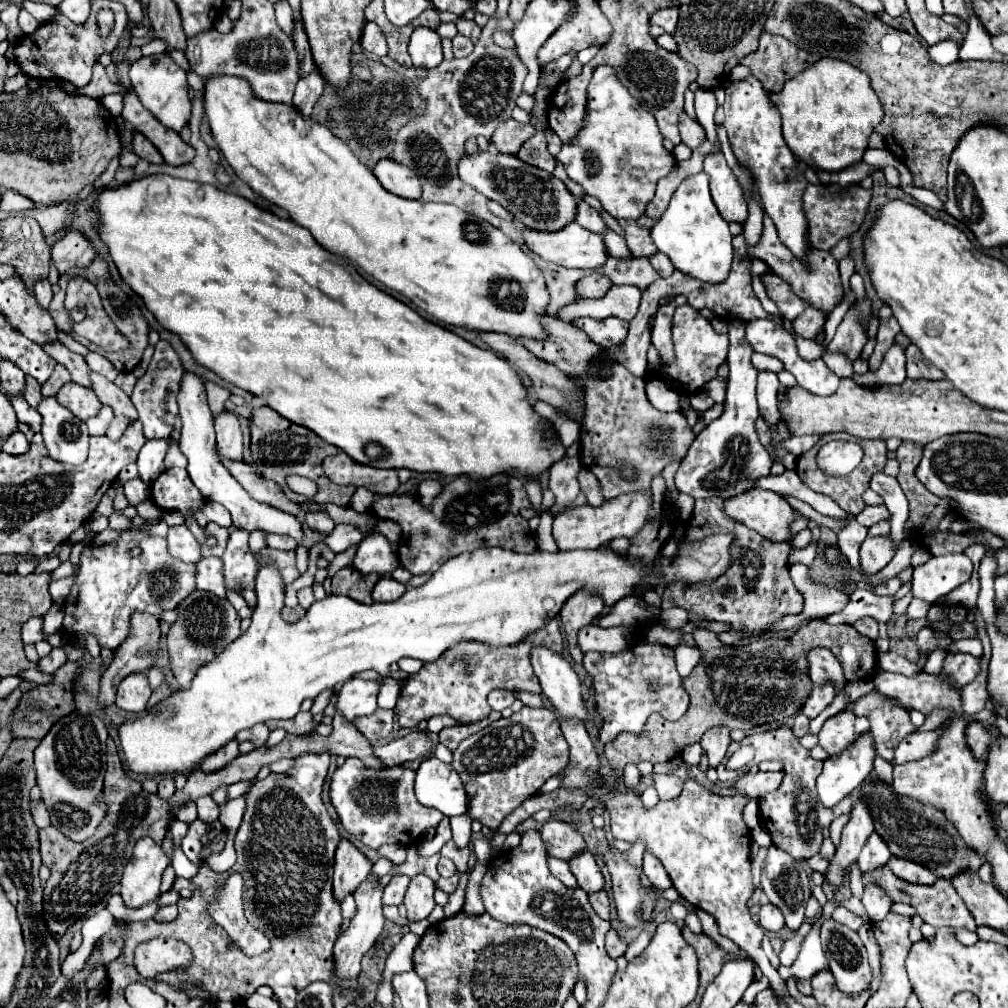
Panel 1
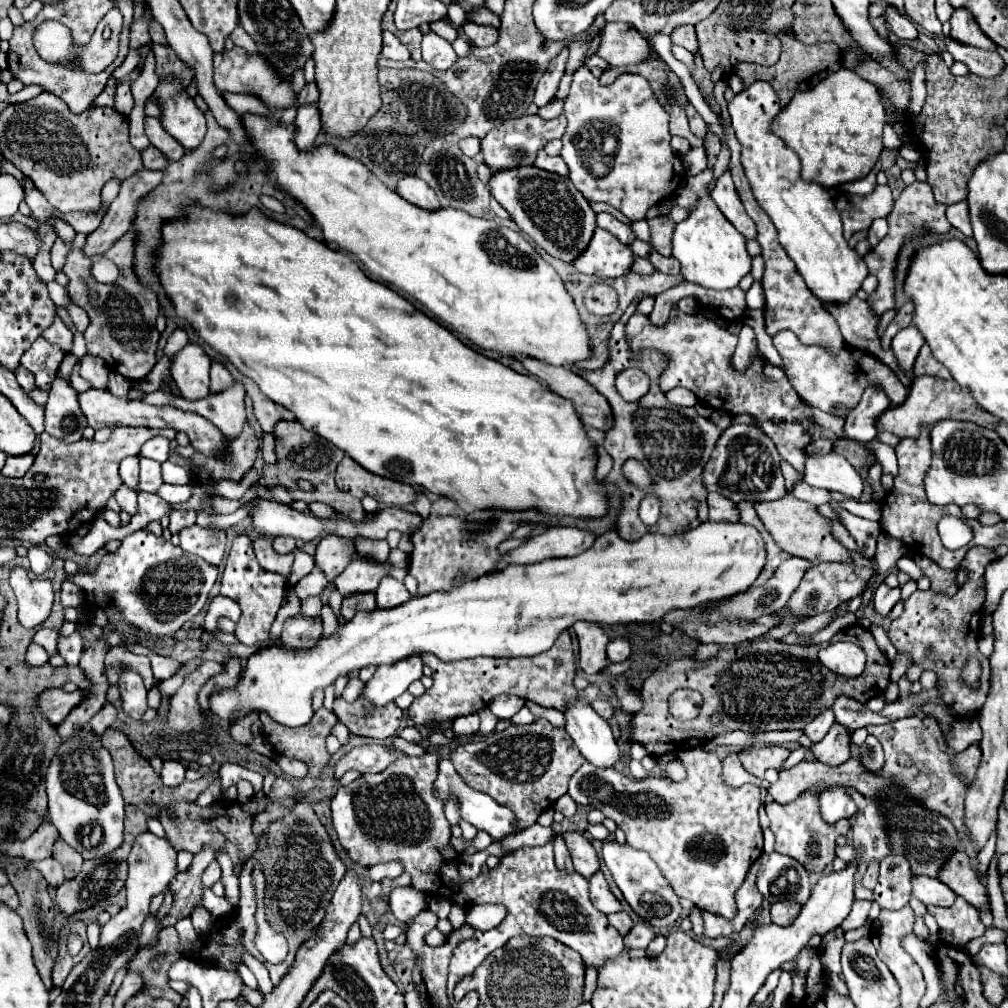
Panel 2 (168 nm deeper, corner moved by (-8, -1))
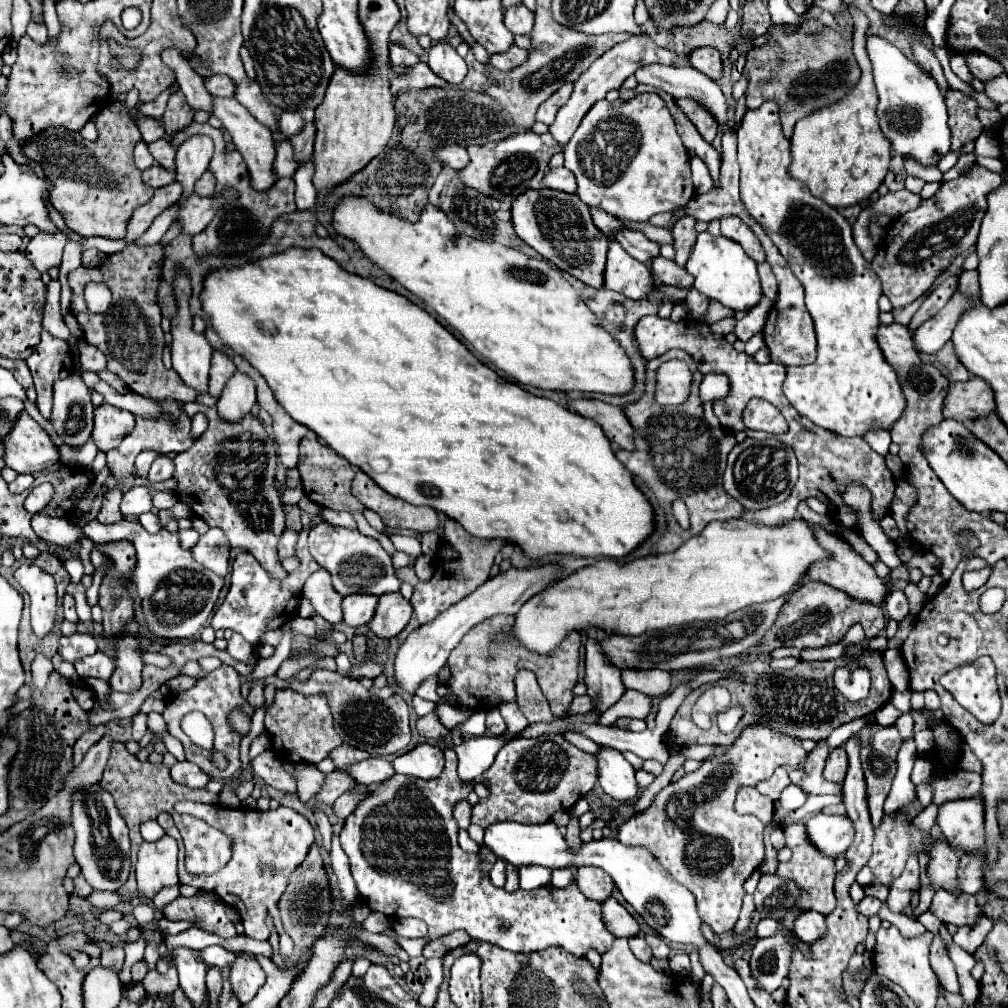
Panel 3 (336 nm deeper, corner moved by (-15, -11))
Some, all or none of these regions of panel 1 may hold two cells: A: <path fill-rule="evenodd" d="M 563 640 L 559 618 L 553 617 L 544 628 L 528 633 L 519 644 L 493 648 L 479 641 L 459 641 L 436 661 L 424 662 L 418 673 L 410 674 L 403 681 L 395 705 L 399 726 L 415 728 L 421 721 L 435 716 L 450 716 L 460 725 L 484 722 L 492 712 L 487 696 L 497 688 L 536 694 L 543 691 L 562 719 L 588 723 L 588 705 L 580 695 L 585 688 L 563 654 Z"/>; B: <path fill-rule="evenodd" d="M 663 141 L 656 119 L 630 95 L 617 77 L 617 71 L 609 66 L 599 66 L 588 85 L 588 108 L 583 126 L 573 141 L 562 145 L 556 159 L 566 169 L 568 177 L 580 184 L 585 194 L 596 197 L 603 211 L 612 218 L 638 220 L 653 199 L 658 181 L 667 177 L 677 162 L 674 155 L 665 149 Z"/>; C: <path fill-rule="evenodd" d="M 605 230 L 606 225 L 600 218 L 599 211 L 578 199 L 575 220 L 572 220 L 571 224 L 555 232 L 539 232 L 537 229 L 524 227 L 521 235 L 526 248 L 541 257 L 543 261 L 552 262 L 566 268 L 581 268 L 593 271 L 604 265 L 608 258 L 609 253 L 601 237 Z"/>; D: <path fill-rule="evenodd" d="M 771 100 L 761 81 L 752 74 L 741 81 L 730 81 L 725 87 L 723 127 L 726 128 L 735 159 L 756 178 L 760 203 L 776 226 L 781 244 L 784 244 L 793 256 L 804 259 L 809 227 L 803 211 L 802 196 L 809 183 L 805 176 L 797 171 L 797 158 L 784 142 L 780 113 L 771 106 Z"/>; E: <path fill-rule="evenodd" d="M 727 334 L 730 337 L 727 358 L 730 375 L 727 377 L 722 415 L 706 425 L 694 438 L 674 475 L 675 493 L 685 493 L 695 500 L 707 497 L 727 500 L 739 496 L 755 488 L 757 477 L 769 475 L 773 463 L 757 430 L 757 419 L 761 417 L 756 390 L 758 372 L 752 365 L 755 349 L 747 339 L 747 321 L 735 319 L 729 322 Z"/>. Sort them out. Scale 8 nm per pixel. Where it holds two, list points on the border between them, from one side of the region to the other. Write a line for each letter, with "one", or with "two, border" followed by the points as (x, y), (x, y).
A: two, border (562, 653), (541, 643), (535, 645), (529, 651), (532, 670), (542, 690)
B: one
C: two, border (574, 222), (578, 222), (591, 232), (600, 234)
D: one
E: one

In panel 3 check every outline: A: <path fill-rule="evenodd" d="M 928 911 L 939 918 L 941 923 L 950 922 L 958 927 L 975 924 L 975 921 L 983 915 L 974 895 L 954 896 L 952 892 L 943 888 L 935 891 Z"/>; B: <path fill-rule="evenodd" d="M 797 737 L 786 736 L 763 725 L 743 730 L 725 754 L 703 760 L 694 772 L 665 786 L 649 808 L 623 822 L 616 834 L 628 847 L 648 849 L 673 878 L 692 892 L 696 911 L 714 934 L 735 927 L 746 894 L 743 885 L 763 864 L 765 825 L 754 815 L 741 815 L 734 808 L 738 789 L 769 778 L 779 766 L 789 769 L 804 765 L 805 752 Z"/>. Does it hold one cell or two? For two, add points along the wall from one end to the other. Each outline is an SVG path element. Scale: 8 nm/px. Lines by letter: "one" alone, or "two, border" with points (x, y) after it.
A: one
B: one

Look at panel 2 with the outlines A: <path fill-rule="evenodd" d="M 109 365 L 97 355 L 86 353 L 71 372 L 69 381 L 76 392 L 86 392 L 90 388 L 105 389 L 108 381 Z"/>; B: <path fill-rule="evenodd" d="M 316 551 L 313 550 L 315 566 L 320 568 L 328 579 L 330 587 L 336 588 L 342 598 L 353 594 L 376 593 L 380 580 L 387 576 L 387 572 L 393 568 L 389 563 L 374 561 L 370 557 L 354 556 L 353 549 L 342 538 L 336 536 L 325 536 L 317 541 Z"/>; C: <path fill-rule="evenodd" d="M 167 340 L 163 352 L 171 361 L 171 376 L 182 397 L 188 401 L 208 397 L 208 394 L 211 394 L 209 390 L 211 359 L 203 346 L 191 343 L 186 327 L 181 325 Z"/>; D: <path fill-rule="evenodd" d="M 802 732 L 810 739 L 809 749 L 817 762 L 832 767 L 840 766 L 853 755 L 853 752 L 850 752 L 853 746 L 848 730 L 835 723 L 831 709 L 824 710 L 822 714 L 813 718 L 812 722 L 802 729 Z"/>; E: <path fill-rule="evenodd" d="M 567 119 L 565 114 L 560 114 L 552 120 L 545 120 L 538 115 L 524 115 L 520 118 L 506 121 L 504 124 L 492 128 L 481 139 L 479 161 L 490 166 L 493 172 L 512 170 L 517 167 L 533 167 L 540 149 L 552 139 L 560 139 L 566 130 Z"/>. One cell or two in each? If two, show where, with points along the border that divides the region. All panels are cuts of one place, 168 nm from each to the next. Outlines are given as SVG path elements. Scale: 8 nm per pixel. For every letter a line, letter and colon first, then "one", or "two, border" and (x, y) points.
A: two, border (78, 364), (78, 372), (93, 386)
B: two, border (354, 556), (333, 580), (332, 586)
C: two, border (189, 342), (174, 354), (171, 361)
D: two, border (835, 723), (819, 741), (811, 744)
E: one

